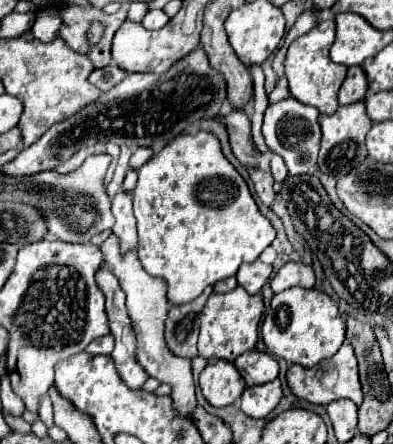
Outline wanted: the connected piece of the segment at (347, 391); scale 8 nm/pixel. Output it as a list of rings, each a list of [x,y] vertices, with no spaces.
[[[344,341],[344,345],[340,347],[340,351],[334,357],[324,359],[322,363],[318,363],[312,369],[292,365],[286,373],[286,379],[288,379],[288,385],[290,385],[294,395],[298,395],[310,403],[316,403],[316,405],[328,405],[328,403],[338,401],[338,399],[350,399],[356,405],[362,403],[362,385],[360,385],[360,377],[358,377],[358,361],[356,361],[354,349],[350,347],[348,341]]]

